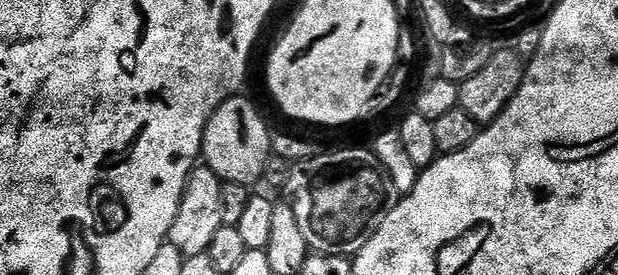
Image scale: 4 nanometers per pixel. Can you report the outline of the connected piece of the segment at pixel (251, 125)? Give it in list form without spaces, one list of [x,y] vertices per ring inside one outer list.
[[[234,97],[228,99],[209,119],[205,126],[204,166],[210,167],[225,183],[253,182],[265,171],[271,159],[271,130],[263,116],[249,99]]]

